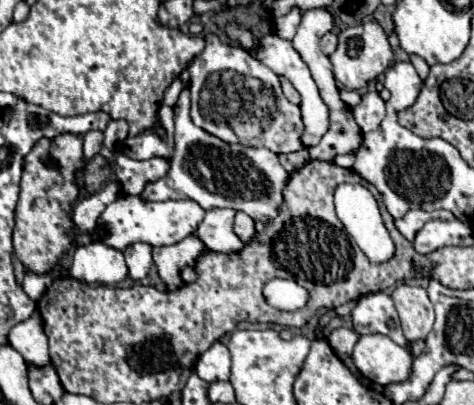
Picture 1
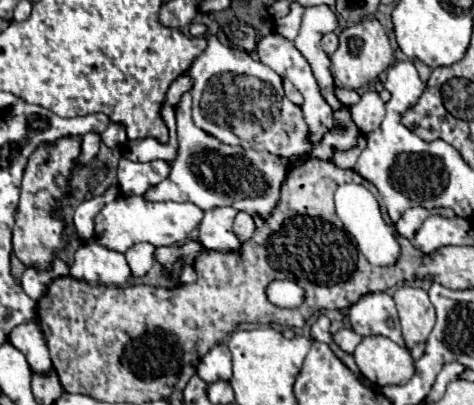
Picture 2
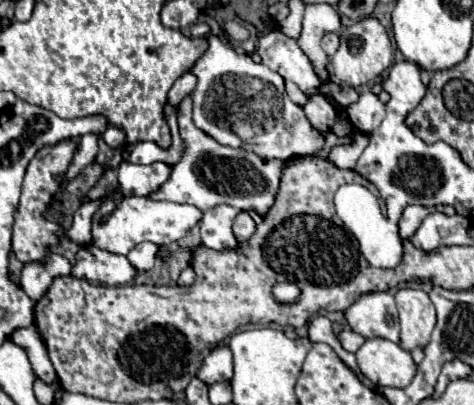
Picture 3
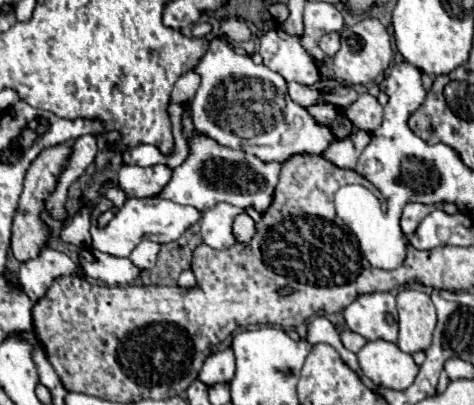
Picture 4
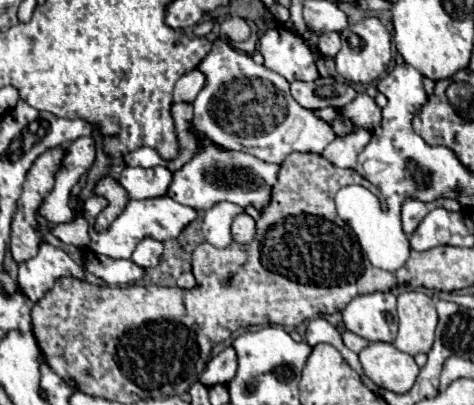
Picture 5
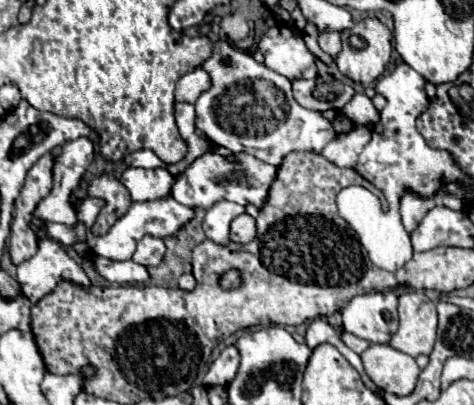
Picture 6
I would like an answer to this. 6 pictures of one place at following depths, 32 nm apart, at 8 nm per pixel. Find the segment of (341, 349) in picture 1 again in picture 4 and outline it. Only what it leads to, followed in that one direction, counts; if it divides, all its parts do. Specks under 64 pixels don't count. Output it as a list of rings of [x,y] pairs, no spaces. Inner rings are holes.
[[[344,330],[344,332],[340,332],[340,340],[342,340],[342,344],[350,350],[350,352],[358,352],[364,344],[366,344],[366,338],[362,338],[360,334],[354,334],[352,330]]]

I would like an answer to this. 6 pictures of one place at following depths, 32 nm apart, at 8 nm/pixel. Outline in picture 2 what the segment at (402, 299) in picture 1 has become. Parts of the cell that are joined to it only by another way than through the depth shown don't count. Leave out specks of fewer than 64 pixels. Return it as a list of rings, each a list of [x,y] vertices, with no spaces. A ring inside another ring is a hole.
[[[402,286],[394,292],[394,302],[400,314],[402,336],[406,340],[406,348],[412,348],[418,342],[426,342],[436,322],[434,308],[428,300],[426,290]]]

